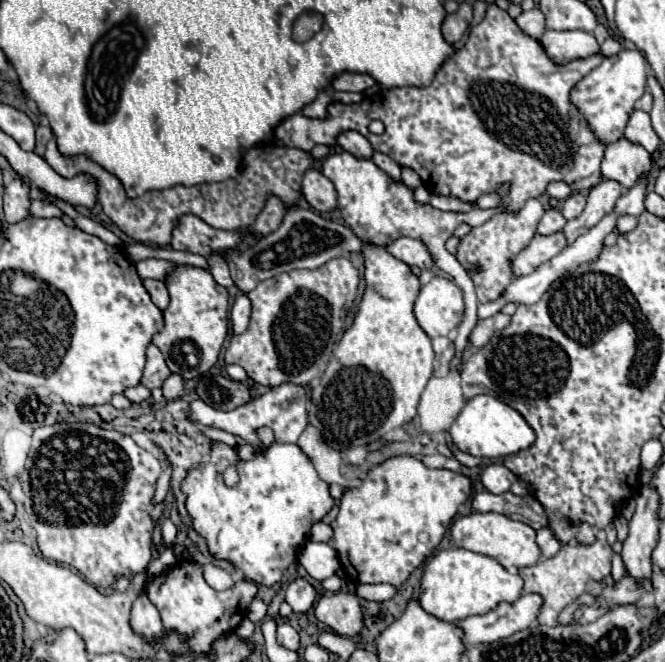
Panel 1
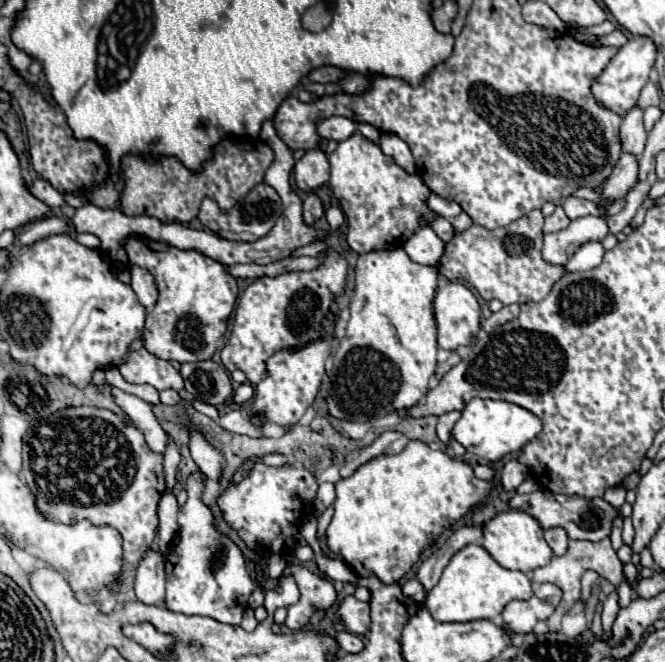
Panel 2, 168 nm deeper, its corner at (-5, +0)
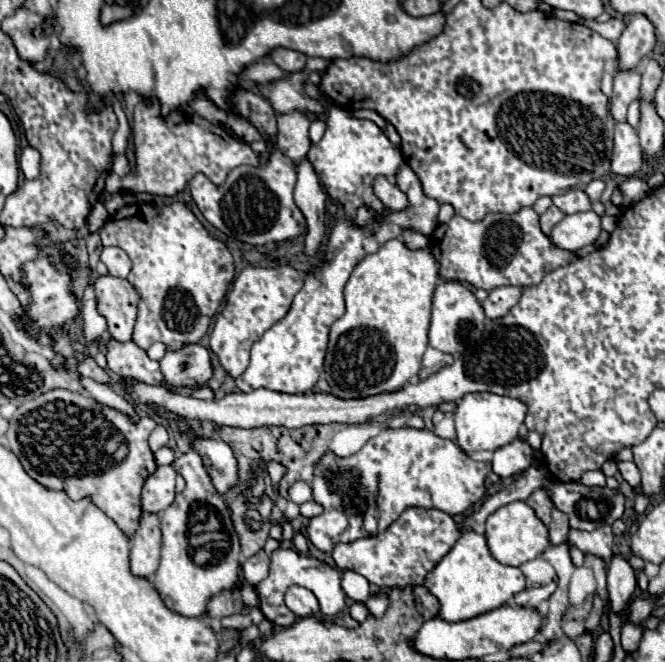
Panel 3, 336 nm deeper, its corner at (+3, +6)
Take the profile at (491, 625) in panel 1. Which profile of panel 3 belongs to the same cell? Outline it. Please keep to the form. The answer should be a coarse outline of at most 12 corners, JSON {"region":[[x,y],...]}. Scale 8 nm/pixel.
{"region":[[555,582],[525,588],[515,596],[517,606],[537,608],[555,592]]}

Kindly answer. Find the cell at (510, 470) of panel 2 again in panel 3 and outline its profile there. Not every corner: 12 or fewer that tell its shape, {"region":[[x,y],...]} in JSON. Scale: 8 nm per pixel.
{"region":[[527,440],[493,452],[493,472],[509,478],[533,464]]}

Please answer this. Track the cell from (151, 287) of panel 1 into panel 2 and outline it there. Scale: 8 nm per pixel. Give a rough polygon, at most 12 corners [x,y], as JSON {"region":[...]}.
{"region":[[131,266],[131,286],[139,302],[153,310],[157,284],[139,266]]}

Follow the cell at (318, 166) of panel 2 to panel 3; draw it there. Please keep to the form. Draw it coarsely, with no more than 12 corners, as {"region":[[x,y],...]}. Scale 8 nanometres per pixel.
{"region":[[305,112],[277,114],[277,148],[295,164],[311,140]]}

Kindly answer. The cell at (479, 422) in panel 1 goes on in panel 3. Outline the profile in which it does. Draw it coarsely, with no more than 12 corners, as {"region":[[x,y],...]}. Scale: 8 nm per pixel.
{"region":[[497,394],[463,396],[455,410],[463,452],[519,436],[527,408]]}

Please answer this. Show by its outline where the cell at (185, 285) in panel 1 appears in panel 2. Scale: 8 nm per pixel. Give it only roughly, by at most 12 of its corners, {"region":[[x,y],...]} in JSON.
{"region":[[129,236],[159,300],[143,346],[211,360],[237,302],[221,262]]}

